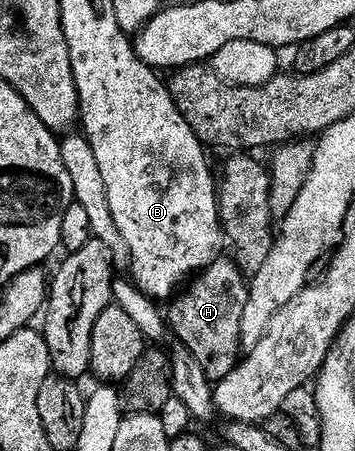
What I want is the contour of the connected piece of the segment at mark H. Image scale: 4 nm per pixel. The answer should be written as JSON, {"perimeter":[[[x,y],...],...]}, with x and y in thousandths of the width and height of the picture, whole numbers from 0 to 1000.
{"perimeter":[[[606,572],[544,612],[532,634],[476,674],[476,732],[501,749],[499,758],[527,769],[552,800],[563,800],[563,818],[575,818],[575,827],[597,845],[642,836],[642,827],[670,816],[687,778],[682,705],[696,652],[696,621],[659,585],[656,572]]]}

